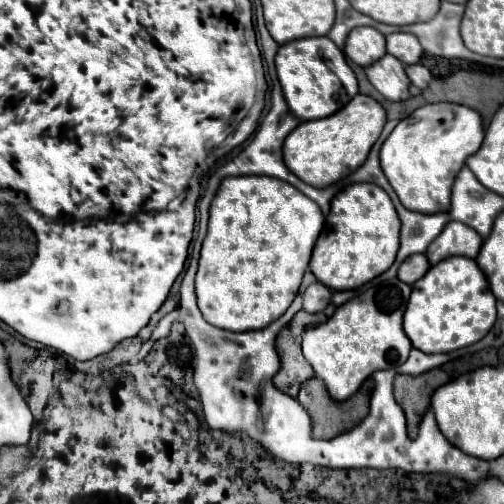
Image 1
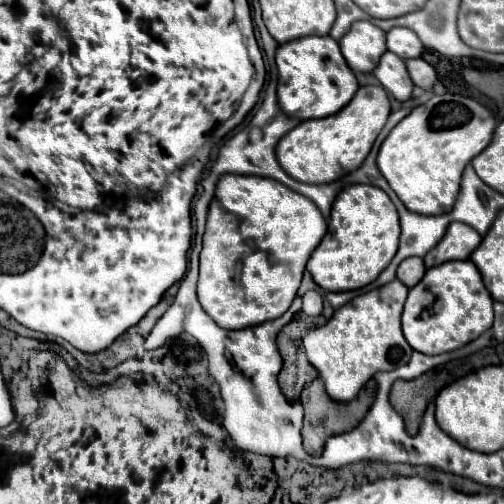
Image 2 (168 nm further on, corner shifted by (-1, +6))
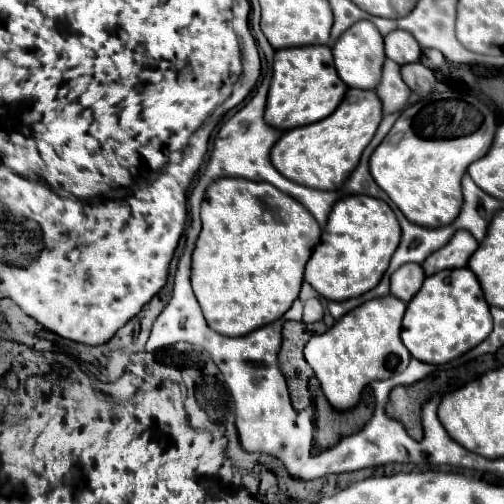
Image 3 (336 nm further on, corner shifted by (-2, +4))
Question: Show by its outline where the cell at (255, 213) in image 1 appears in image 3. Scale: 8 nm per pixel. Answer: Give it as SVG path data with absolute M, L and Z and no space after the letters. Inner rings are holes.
M223 177L209 185L201 203L201 221L203 229L193 253L191 283L209 327L227 337L241 337L281 319L297 299L305 263L321 239L321 227L315 217L271 183Z

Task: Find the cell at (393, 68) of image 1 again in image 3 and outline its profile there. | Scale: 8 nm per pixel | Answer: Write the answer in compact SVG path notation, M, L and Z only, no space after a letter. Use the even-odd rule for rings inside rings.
M387 59L387 63L383 65L383 79L379 81L379 87L375 89L379 99L383 101L385 113L395 113L405 109L409 93L411 93L411 89L403 83L399 69L401 67L395 61Z

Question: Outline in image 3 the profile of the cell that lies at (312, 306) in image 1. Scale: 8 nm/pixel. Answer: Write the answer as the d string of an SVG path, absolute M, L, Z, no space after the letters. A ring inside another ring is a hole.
M309 299L305 301L305 313L303 313L303 321L305 323L315 323L323 319L323 305L319 299Z

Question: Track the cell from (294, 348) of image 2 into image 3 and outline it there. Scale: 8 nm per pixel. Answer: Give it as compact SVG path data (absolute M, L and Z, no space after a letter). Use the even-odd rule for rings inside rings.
M287 321L283 325L283 345L279 351L279 365L287 379L287 387L291 393L291 403L297 411L303 411L311 405L307 383L313 377L313 371L309 369L303 347L315 333L325 333L327 325L323 321L319 323L303 323L303 321Z

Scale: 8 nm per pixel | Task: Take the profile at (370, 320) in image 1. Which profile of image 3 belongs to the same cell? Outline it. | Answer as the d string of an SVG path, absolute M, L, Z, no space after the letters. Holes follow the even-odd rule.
M385 295L355 307L343 315L329 331L323 335L313 335L307 341L305 359L315 371L325 397L337 411L355 407L367 383L405 371L411 355L399 337L403 315L405 303L395 299L395 295Z

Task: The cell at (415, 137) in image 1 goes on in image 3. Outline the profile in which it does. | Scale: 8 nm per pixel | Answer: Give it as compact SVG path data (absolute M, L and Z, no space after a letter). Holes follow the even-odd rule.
M471 95L421 99L401 113L389 135L373 151L371 175L411 223L449 225L461 209L461 177L473 161L489 151L495 129L493 113Z

